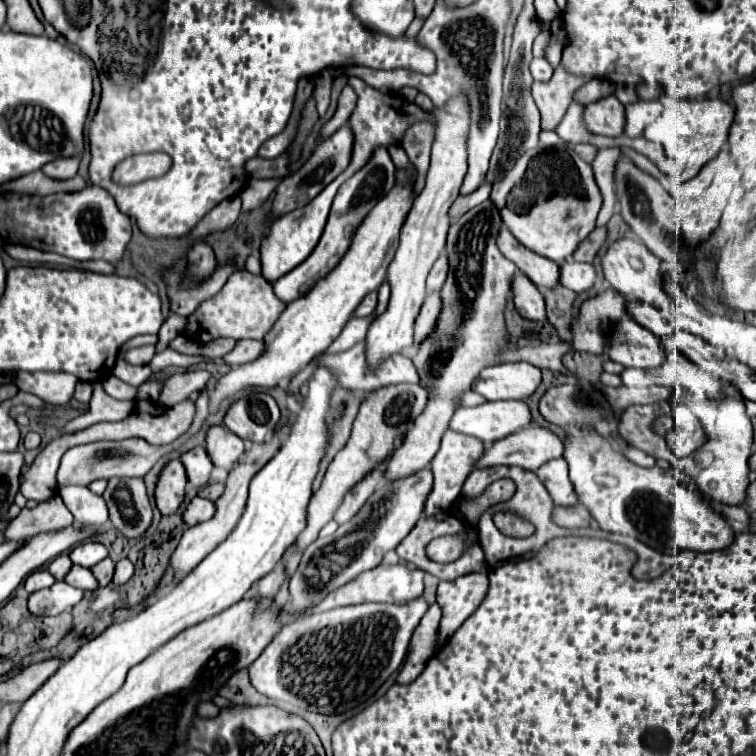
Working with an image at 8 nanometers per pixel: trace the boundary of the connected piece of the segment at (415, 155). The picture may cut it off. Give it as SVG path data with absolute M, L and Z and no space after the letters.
M418 121L408 127L400 145L404 147L408 159L416 165L418 175L414 184L414 197L420 194L425 185L426 171L430 163L430 147L434 141L434 125L430 121Z

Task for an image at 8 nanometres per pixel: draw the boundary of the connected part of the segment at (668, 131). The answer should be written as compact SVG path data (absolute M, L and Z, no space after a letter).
M682 99L682 101L666 101L662 115L650 123L644 131L648 141L658 141L664 145L666 155L682 165L682 181L692 179L698 171L714 159L728 139L728 129L734 121L734 107L722 99Z

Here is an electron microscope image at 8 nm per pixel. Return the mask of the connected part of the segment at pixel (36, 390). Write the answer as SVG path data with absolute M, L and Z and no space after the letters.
M18 371L12 375L12 383L20 391L32 393L46 403L66 405L74 395L74 387L78 383L78 377L74 377L70 373L42 373L42 371L26 373L26 371Z

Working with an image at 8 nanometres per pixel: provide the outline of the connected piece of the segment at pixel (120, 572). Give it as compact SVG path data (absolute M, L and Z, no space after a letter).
M120 559L120 561L116 563L116 571L114 571L112 583L114 583L114 585L124 585L132 575L134 575L134 565L132 565L132 561L130 561L130 559Z

